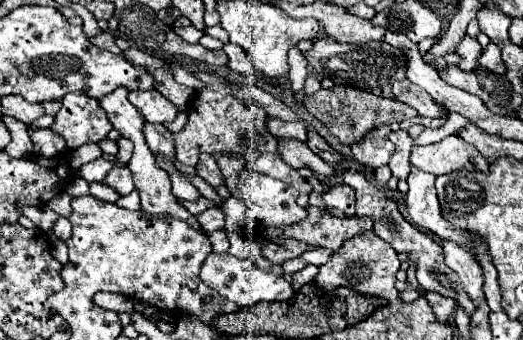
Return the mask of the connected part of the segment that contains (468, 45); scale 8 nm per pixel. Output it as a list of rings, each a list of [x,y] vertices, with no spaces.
[[[464,36],[464,40],[458,44],[456,48],[456,54],[460,56],[460,62],[458,62],[458,68],[470,72],[474,68],[478,68],[478,52],[480,52],[480,44],[478,40],[470,38],[470,36]]]

